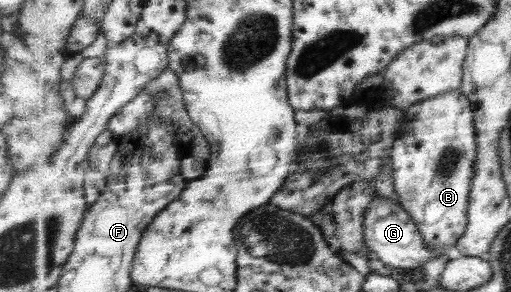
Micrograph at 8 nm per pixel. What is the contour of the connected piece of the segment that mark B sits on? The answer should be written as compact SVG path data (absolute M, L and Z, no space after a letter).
M461 90L450 91L446 94L438 94L434 98L427 99L425 102L418 102L411 108L406 110L406 119L401 126L399 132L399 138L394 143L393 151L393 163L391 173L395 177L395 192L399 196L399 202L410 213L410 217L418 221L421 231L426 239L426 243L432 247L432 249L440 249L440 251L448 252L451 257L456 255L456 248L462 237L466 235L468 227L470 225L470 195L472 195L473 185L475 183L474 175L477 171L478 162L478 130L477 130L477 116L474 111L473 102L470 97L463 93Z

